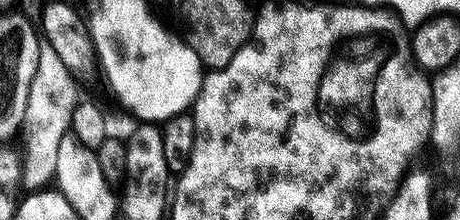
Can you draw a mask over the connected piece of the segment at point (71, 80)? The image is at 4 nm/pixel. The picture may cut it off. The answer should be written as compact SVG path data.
M44 37L39 38L39 65L35 65L35 77L31 77L31 93L27 93L27 109L23 124L25 135L25 159L20 160L20 186L32 193L45 188L54 182L57 170L55 157L59 157L59 141L70 134L73 125L73 111L79 102L77 95L78 80L63 65L62 58L51 47Z

